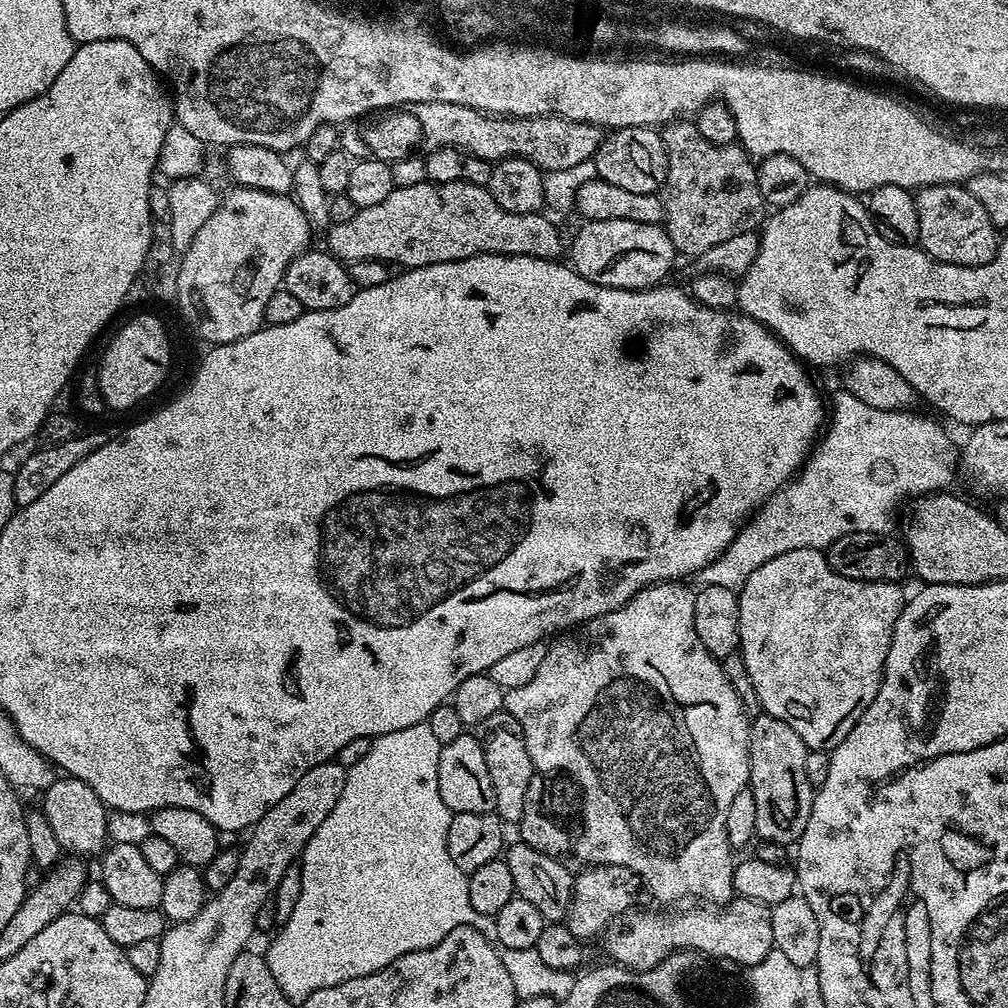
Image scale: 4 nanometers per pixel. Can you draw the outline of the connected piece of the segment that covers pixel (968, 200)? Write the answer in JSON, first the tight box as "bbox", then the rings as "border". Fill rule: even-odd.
{"bbox":[915,184,997,268],"border":[[[927,184],[915,193],[918,210],[919,247],[943,264],[957,264],[963,268],[976,268],[997,259],[996,223],[990,214],[959,184]]]}

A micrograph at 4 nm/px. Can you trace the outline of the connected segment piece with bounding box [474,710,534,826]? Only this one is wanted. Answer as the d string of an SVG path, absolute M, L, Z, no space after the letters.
M502 710L498 714L490 714L486 722L475 725L474 734L480 739L482 754L486 754L490 782L494 782L495 815L499 816L505 825L519 825L522 810L526 804L526 790L534 775L532 759L526 750L526 742L522 734L522 726L518 726L518 722L509 712Z

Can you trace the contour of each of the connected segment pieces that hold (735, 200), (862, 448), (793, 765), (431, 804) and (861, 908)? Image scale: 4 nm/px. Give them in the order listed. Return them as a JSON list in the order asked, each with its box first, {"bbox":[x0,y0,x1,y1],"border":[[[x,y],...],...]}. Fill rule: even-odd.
[{"bbox":[662,118,766,258],"border":[[[677,118],[663,125],[662,135],[668,151],[668,177],[662,189],[664,218],[668,237],[681,257],[695,258],[734,234],[755,232],[765,223],[766,201],[758,186],[757,165],[753,157],[735,143],[713,144],[699,133],[688,118]]]},{"bbox":[700,390,958,590],"border":[[[843,390],[837,392],[832,421],[829,424],[827,421],[803,468],[754,513],[727,550],[700,571],[701,585],[739,590],[758,566],[770,562],[770,558],[778,558],[778,554],[799,548],[826,550],[838,538],[855,532],[891,533],[888,531],[892,528],[892,519],[907,496],[930,496],[949,487],[948,483],[956,476],[956,468],[958,472],[958,448],[952,445],[947,430],[938,421],[928,416],[915,416],[912,410],[874,410],[874,406],[866,406],[866,402],[854,398],[854,394]]]},{"bbox":[748,714,814,846],"border":[[[760,714],[757,720],[751,721],[748,729],[748,787],[752,789],[754,794],[754,822],[756,823],[756,836],[761,841],[781,844],[783,846],[792,846],[800,841],[802,834],[806,830],[806,822],[810,822],[810,810],[812,809],[812,798],[814,789],[810,778],[806,778],[806,758],[810,749],[802,742],[802,738],[798,734],[794,734],[794,730],[790,726],[786,726],[786,722],[782,722],[778,718],[767,714]]]},{"bbox":[266,722,496,1002],"border":[[[427,722],[406,726],[406,730],[394,730],[390,734],[382,734],[372,740],[372,748],[366,754],[366,758],[358,758],[354,766],[348,769],[346,774],[346,786],[342,786],[342,798],[326,814],[326,822],[318,826],[318,830],[310,838],[298,861],[300,869],[300,881],[302,882],[302,894],[298,898],[298,906],[294,906],[294,914],[279,929],[280,933],[272,940],[272,945],[266,951],[266,959],[278,986],[286,994],[286,998],[293,1002],[303,1002],[323,988],[338,986],[350,978],[362,978],[390,966],[402,954],[410,954],[414,950],[426,950],[446,938],[450,930],[460,928],[464,924],[475,926],[485,938],[496,940],[496,921],[490,916],[480,916],[478,910],[468,897],[468,878],[465,872],[458,866],[454,866],[454,858],[450,858],[448,849],[448,831],[453,812],[442,802],[442,794],[438,794],[438,758],[440,757],[441,744],[438,738],[434,738]]]},{"bbox":[803,892,876,998],"border":[[[803,892],[806,902],[810,902],[810,910],[814,910],[814,918],[818,918],[818,958],[814,965],[818,986],[826,998],[832,996],[852,996],[858,998],[868,988],[876,988],[872,984],[872,976],[864,976],[864,924],[868,924],[868,912],[872,912],[872,904],[876,904],[876,892]]]}]

